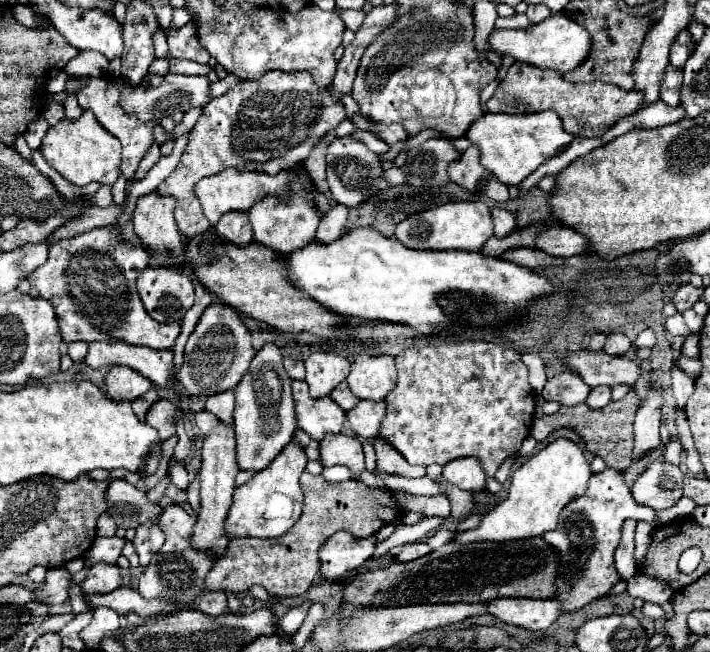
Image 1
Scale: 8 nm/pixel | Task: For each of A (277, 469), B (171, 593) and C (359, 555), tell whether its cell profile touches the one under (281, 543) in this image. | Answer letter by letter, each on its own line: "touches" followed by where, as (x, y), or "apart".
A: touches (290, 527)
B: touches (204, 581)
C: touches (334, 533)

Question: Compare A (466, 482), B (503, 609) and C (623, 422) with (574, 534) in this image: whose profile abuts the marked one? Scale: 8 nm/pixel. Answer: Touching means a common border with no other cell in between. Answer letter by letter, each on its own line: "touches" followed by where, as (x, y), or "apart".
A: apart
B: touches (561, 602)
C: touches (616, 468)

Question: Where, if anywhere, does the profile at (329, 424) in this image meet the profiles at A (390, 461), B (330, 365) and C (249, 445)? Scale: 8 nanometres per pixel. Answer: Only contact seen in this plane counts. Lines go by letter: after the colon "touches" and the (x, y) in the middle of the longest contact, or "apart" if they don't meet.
A: apart
B: touches (309, 392)
C: touches (295, 404)

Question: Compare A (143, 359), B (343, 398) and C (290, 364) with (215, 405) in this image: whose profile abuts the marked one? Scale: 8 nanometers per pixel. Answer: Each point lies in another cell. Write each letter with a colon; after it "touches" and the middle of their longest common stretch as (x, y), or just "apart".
A: apart
B: apart
C: apart

